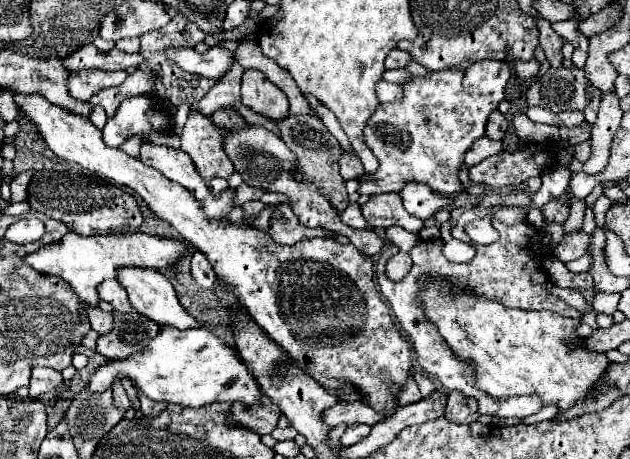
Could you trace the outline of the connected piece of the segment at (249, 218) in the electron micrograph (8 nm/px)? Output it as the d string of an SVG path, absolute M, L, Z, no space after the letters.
M247 201L247 203L243 203L241 205L241 209L243 209L243 213L245 213L245 217L243 217L243 225L247 225L247 227L253 227L253 221L255 221L255 217L259 217L261 215L261 211L265 209L265 203L263 201Z

